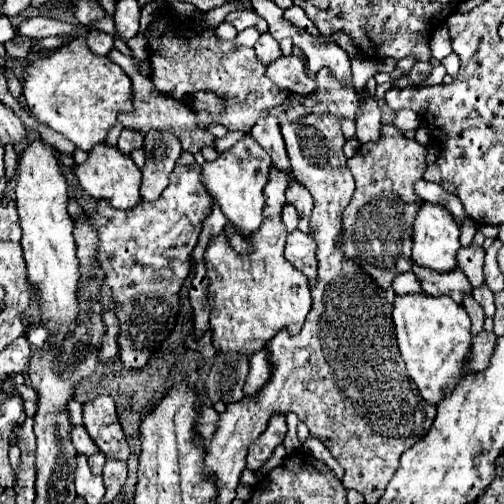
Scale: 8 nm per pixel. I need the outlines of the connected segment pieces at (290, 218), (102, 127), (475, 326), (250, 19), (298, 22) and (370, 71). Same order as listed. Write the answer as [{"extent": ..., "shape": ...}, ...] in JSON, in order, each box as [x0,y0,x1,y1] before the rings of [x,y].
[{"extent":[281,204,300,232],"shape":[[[291,204],[284,206],[281,218],[286,228],[288,228],[288,232],[294,232],[294,230],[296,230],[300,216],[297,210]]]},{"extent":[22,38,132,150],"shape":[[[72,38],[50,56],[36,58],[22,70],[24,98],[40,124],[48,124],[82,150],[106,140],[120,112],[132,112],[132,84],[120,66],[90,52],[86,38]]]},{"extent":[462,294,484,334],"shape":[[[470,294],[464,296],[462,306],[466,308],[466,312],[468,312],[470,320],[472,320],[472,334],[480,332],[482,330],[482,324],[484,324],[484,310],[482,310],[482,306]]]},{"extent":[226,10,266,34],"shape":[[[242,10],[232,12],[232,14],[228,14],[228,16],[226,16],[226,22],[234,24],[238,32],[240,32],[240,30],[244,30],[244,28],[248,28],[248,26],[258,28],[258,32],[262,32],[262,34],[266,32],[266,22],[264,22],[260,16],[256,16],[254,12],[242,12]]]},{"extent":[284,6,320,38],"shape":[[[298,6],[288,8],[288,10],[284,12],[284,18],[286,18],[290,24],[294,24],[296,28],[300,28],[300,30],[304,30],[304,32],[312,34],[314,38],[318,38],[318,36],[320,36],[320,32],[316,30],[316,26],[310,22],[310,18],[308,18],[308,16],[298,8]]]},{"extent":[350,58,377,94],"shape":[[[350,58],[353,85],[360,94],[367,81],[377,73],[375,62],[371,59]]]}]

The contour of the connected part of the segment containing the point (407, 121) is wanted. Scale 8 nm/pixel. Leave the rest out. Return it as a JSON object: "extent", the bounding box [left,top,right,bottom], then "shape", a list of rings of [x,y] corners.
{"extent":[392,110,420,132],"shape":[[[398,110],[394,114],[392,124],[396,128],[402,128],[402,132],[406,132],[406,130],[418,130],[420,128],[420,118],[412,110]]]}

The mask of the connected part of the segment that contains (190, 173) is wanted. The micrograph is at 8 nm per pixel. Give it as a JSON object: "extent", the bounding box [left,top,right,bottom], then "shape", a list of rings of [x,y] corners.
{"extent":[84,152,212,370],"shape":[[[188,152],[176,160],[170,184],[158,200],[142,200],[128,210],[116,210],[98,200],[94,208],[84,210],[84,218],[98,232],[96,258],[104,270],[100,302],[104,302],[104,312],[114,310],[120,322],[118,356],[126,370],[146,366],[174,330],[180,312],[180,288],[190,274],[192,250],[208,212],[212,212],[212,198],[200,182],[200,164]]]}

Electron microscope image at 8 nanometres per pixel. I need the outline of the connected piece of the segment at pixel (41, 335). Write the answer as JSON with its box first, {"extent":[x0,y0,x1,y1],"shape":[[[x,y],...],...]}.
{"extent":[26,326,48,348],"shape":[[[28,326],[26,328],[26,338],[30,344],[34,344],[36,348],[44,346],[44,340],[48,336],[48,330],[44,326]]]}

